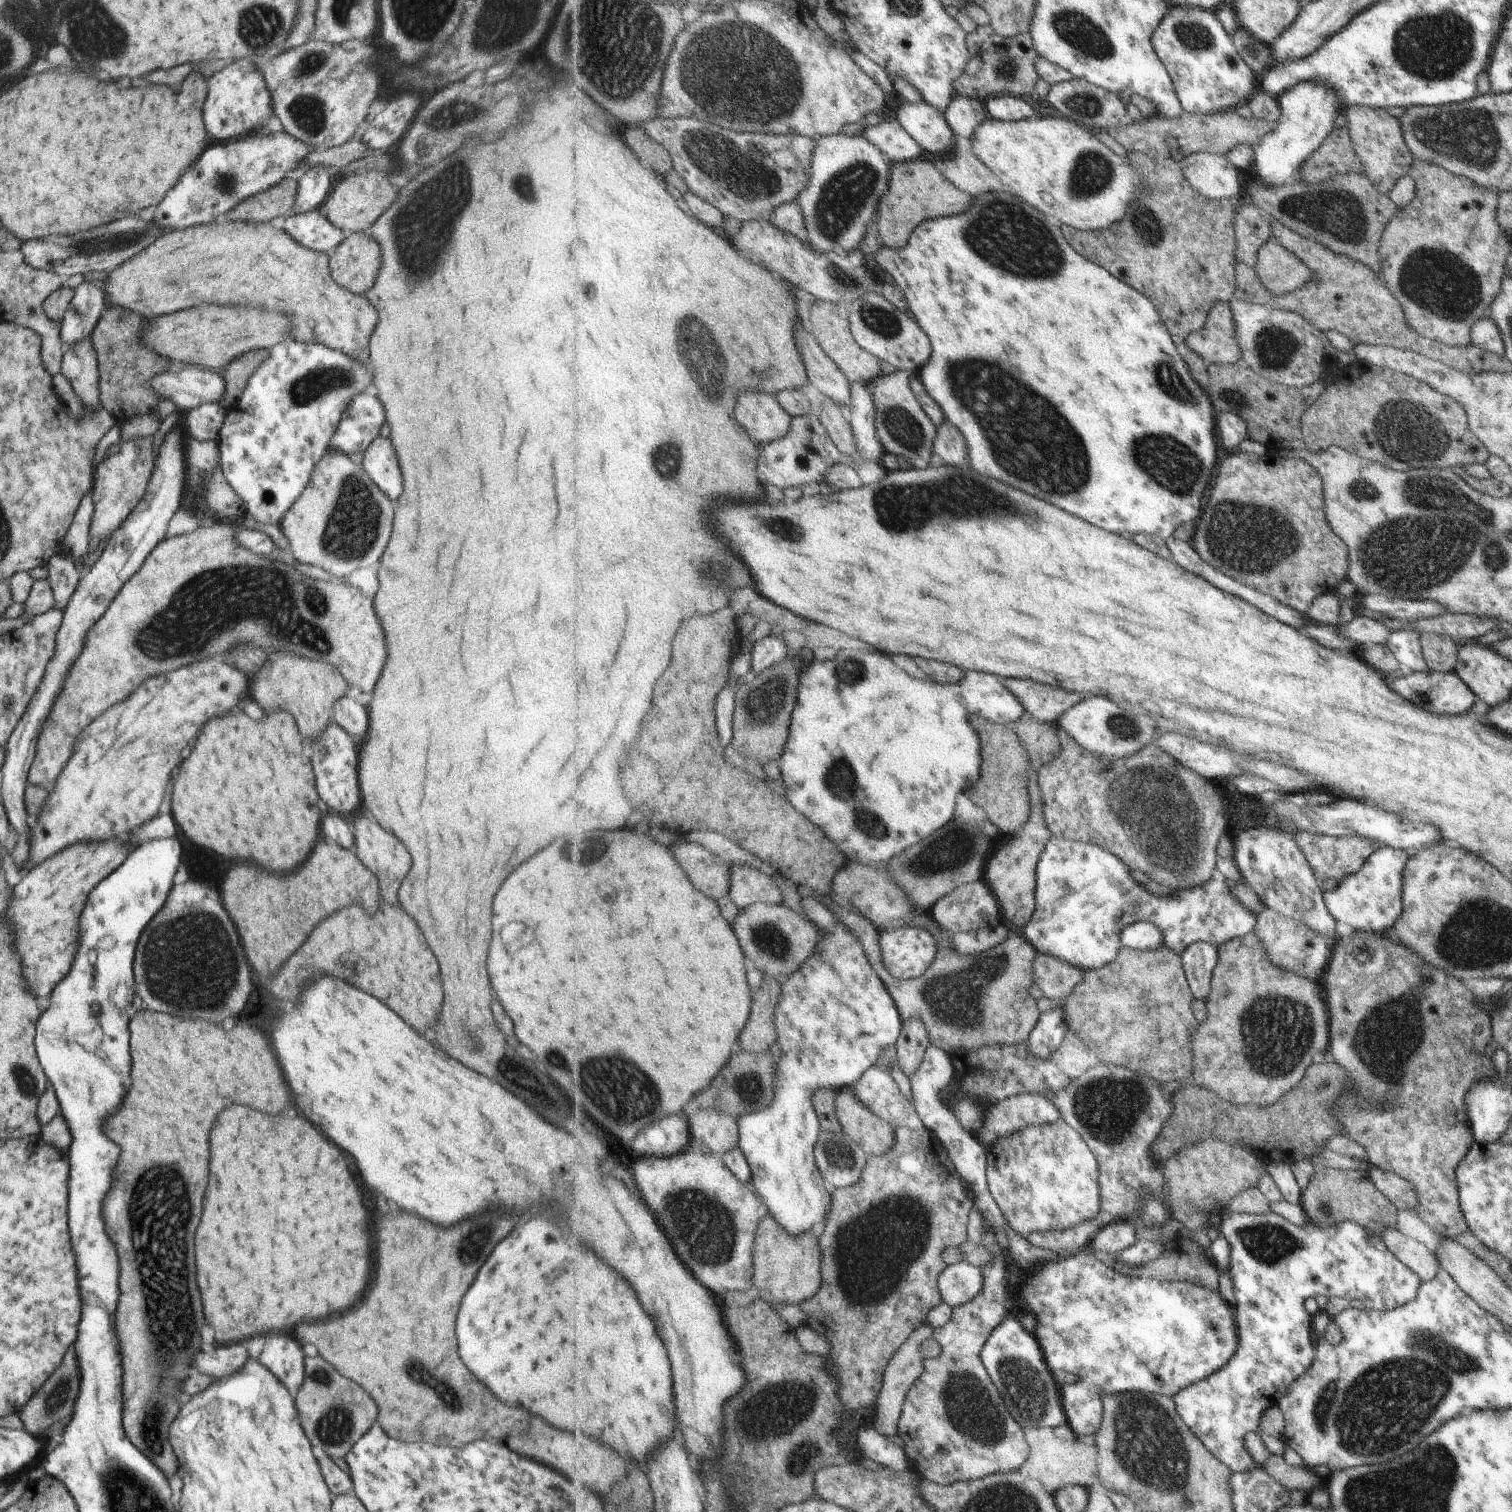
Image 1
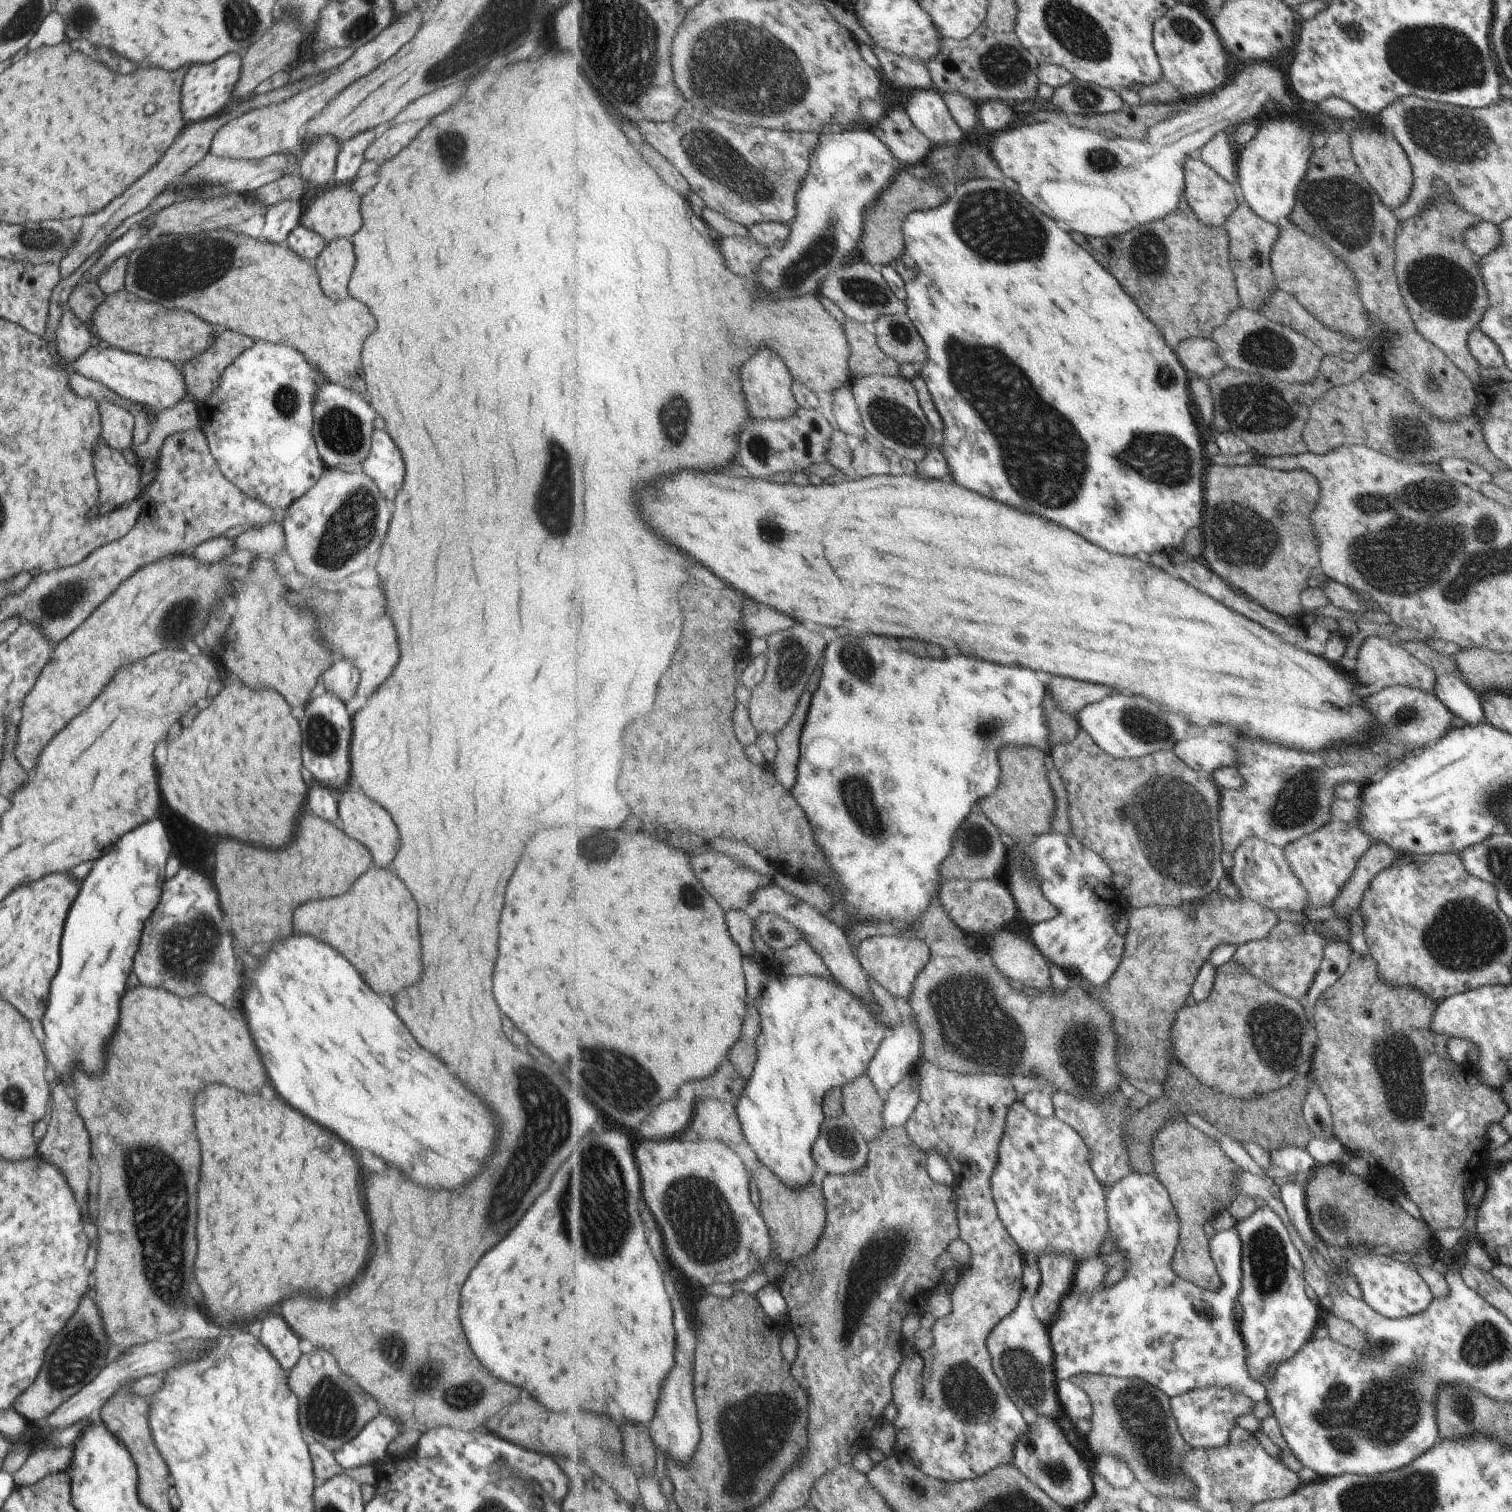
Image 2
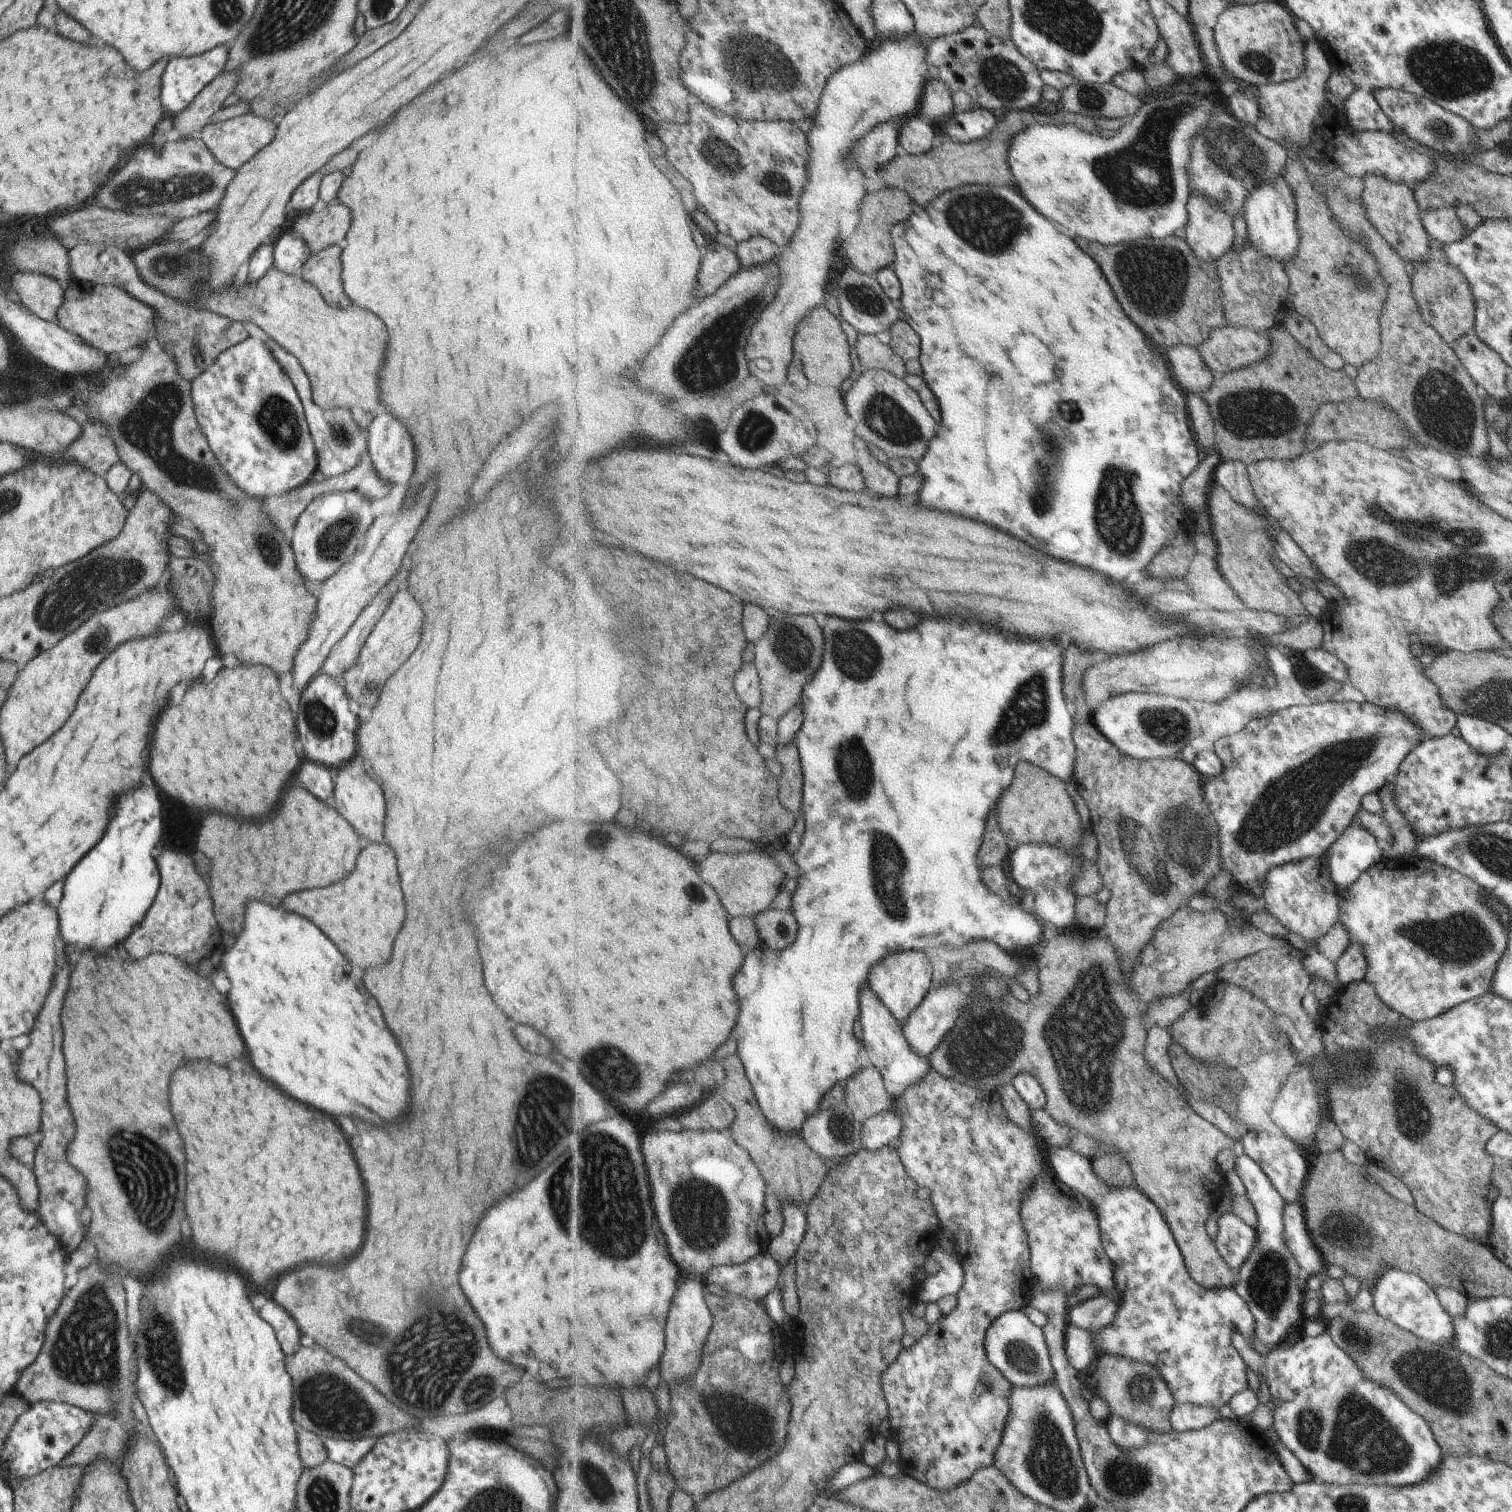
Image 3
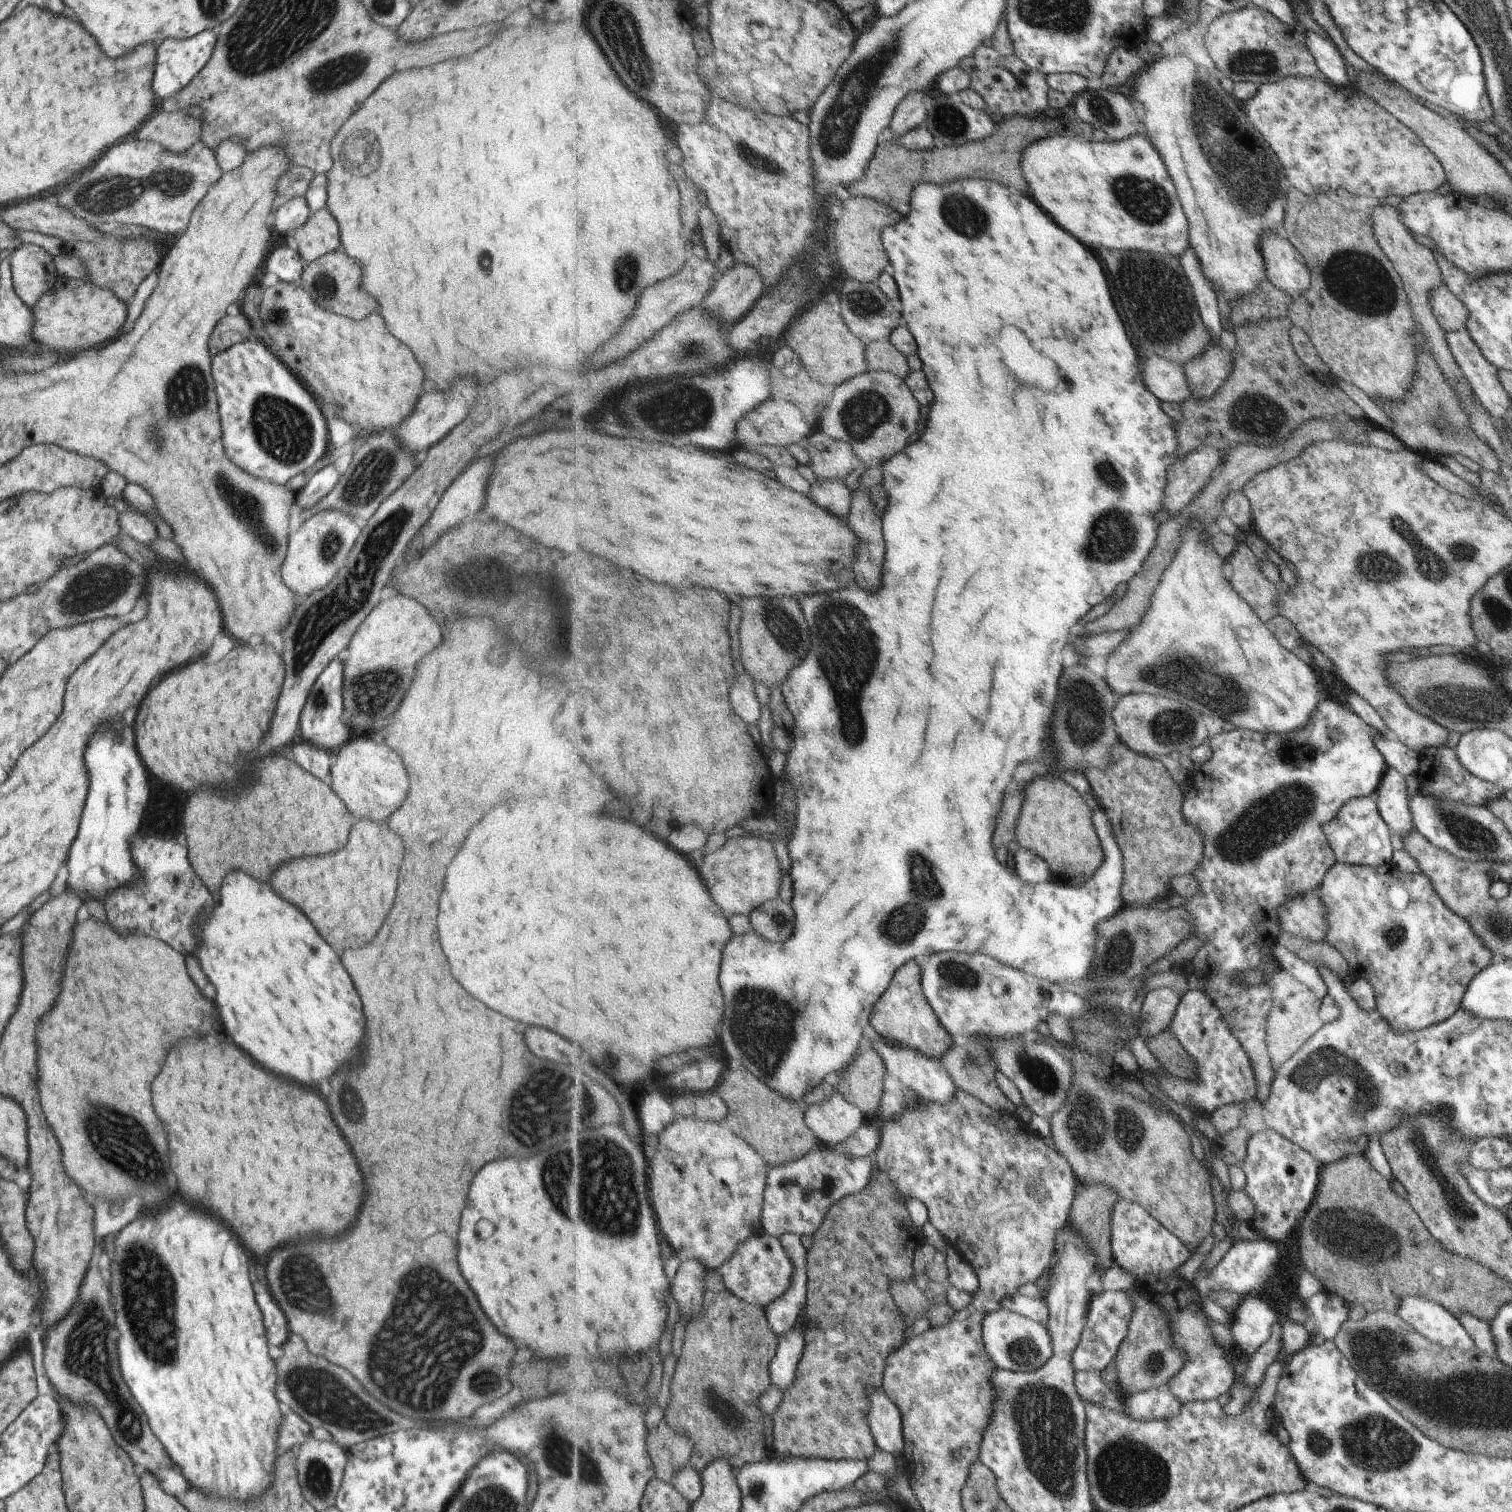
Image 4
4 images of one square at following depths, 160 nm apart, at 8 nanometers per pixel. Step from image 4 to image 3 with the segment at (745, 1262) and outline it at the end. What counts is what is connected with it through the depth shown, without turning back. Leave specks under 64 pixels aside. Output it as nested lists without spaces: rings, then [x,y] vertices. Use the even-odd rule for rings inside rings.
[[[769,1252],[761,1253],[740,1265],[721,1265],[711,1270],[706,1282],[718,1283],[728,1294],[763,1302],[777,1286],[781,1265]]]

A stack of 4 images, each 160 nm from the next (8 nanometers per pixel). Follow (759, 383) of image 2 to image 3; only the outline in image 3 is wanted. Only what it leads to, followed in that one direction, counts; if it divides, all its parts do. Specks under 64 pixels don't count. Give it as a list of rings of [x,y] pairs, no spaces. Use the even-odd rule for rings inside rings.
[[[917,33],[911,37],[900,37],[895,41],[881,40],[879,46],[869,51],[863,60],[852,63],[836,71],[827,84],[827,90],[823,93],[823,100],[813,122],[813,128],[807,132],[810,144],[810,163],[808,164],[809,180],[806,191],[800,200],[800,227],[795,240],[791,240],[789,248],[780,253],[776,258],[777,268],[780,270],[780,288],[776,291],[776,300],[763,311],[752,328],[747,343],[746,357],[750,372],[767,388],[781,388],[785,380],[789,381],[789,369],[793,364],[793,336],[795,328],[810,312],[815,310],[821,303],[825,302],[825,284],[829,276],[829,264],[831,254],[835,250],[835,240],[841,234],[841,214],[845,210],[855,210],[861,202],[864,202],[866,193],[863,188],[863,172],[851,165],[848,160],[850,148],[855,141],[863,138],[881,123],[892,121],[903,121],[908,116],[916,114],[925,92],[926,84],[929,82],[929,72],[926,60],[930,53],[930,44],[925,43]]]

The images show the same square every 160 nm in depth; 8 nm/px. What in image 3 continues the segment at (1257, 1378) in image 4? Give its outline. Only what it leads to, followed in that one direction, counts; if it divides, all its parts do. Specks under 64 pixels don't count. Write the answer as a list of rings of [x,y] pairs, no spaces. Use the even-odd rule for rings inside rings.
[[[1238,1152],[1235,1160],[1235,1172],[1241,1184],[1245,1187],[1246,1197],[1253,1205],[1256,1214],[1255,1242],[1249,1256],[1238,1268],[1235,1274],[1235,1292],[1244,1301],[1254,1320],[1254,1335],[1268,1349],[1282,1341],[1291,1328],[1299,1324],[1301,1312],[1301,1296],[1291,1296],[1291,1268],[1297,1270],[1287,1250],[1284,1231],[1285,1202],[1279,1198],[1279,1193],[1271,1186],[1269,1177],[1263,1169],[1245,1153]]]

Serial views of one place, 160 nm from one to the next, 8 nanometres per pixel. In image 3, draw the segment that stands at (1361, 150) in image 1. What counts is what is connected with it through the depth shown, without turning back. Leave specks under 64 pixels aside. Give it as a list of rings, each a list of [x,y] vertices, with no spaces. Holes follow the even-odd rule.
[[[1367,175],[1366,178],[1363,178],[1360,189],[1359,196],[1361,196],[1369,222],[1404,260],[1407,267],[1424,261],[1429,240],[1422,227],[1420,212],[1414,201],[1412,190],[1403,181],[1390,181],[1388,178],[1375,175]]]

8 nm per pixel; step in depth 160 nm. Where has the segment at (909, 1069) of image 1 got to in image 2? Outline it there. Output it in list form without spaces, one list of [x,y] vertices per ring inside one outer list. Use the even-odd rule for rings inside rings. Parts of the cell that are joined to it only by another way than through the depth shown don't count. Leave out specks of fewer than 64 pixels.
[[[917,1068],[906,1075],[885,1098],[884,1122],[887,1128],[906,1125],[920,1102]]]

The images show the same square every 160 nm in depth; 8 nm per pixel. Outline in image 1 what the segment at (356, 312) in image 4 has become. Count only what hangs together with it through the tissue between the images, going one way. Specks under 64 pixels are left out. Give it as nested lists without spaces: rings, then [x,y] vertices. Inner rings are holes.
[[[348,233],[339,246],[329,255],[328,267],[332,279],[353,294],[363,295],[367,288],[371,288],[382,259],[380,244],[371,238],[370,234]]]

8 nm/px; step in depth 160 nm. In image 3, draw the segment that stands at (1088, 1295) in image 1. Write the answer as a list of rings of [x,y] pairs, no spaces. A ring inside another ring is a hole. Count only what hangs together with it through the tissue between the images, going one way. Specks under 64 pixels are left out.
[[[1055,1147],[1052,1152],[1052,1162],[1059,1178],[1071,1185],[1071,1188],[1083,1192],[1098,1212],[1102,1241],[1114,1264],[1116,1280],[1112,1285],[1123,1300],[1113,1322],[1103,1328],[1090,1331],[1069,1322],[1066,1328],[1066,1355],[1073,1368],[1084,1372],[1091,1368],[1096,1358],[1103,1355],[1124,1357],[1153,1365],[1162,1374],[1179,1404],[1217,1408],[1229,1404],[1235,1393],[1247,1388],[1246,1366],[1238,1352],[1235,1352],[1234,1345],[1235,1328],[1249,1344],[1251,1334],[1254,1334],[1254,1320],[1246,1301],[1235,1292],[1233,1286],[1208,1289],[1190,1275],[1163,1211],[1139,1187],[1110,1185],[1098,1177],[1092,1158],[1085,1158],[1067,1147]]]

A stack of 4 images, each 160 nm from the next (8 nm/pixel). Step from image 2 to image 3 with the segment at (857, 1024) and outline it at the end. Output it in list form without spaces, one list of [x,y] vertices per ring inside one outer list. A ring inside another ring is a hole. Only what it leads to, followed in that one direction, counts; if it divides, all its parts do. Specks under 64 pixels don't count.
[[[829,618],[825,626],[825,642],[827,644],[823,666],[802,694],[801,707],[804,718],[796,738],[804,770],[803,814],[807,822],[801,846],[791,855],[800,872],[797,889],[793,895],[793,913],[799,923],[799,934],[797,940],[783,951],[774,951],[761,945],[757,952],[746,955],[739,976],[735,978],[735,992],[741,1003],[738,1023],[733,1032],[733,1036],[737,1038],[737,1052],[754,1085],[755,1096],[762,1108],[766,1127],[774,1127],[776,1132],[783,1136],[802,1134],[804,1124],[821,1110],[820,1102],[823,1097],[835,1085],[844,1084],[845,1080],[863,1070],[859,1056],[864,1049],[864,1042],[855,1036],[853,1022],[857,1016],[860,1020],[860,992],[869,983],[870,974],[883,959],[901,951],[922,951],[927,946],[941,947],[952,944],[965,948],[965,944],[973,938],[993,940],[1001,949],[1017,958],[1026,955],[1038,957],[1045,946],[1041,946],[1043,924],[1039,916],[1033,912],[1029,914],[1021,904],[1017,904],[1015,908],[1015,904],[1003,902],[985,884],[981,884],[977,852],[985,839],[989,812],[994,814],[998,800],[1013,784],[1019,763],[1025,761],[1040,766],[1052,775],[1061,777],[1065,782],[1075,782],[1074,770],[1078,752],[1074,741],[1075,722],[1062,681],[1064,676],[1061,666],[1065,663],[1065,656],[1061,652],[1061,646],[1055,642],[1017,642],[1011,640],[1007,634],[997,634],[989,626],[971,624],[955,618],[925,618],[921,622],[921,628],[909,632],[895,632],[891,626],[875,620],[849,622]]]

